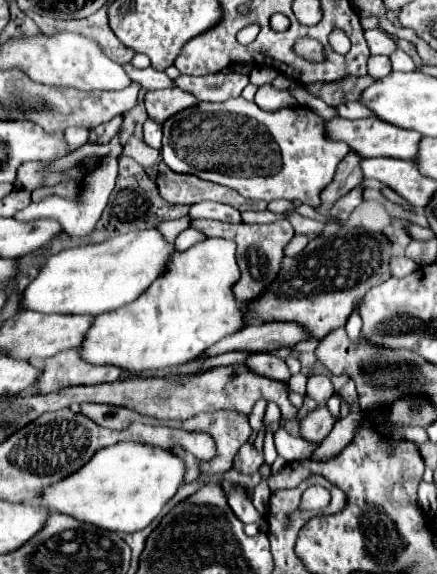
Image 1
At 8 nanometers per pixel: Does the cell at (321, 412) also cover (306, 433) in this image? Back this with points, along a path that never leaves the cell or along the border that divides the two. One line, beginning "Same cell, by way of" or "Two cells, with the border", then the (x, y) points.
Same cell, by way of (311, 423)

